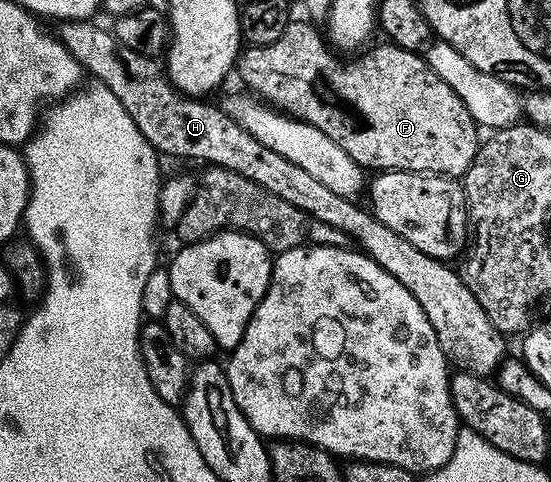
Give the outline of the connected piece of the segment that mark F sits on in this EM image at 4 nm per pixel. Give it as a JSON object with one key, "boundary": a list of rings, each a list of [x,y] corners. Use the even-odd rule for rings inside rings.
{"boundary":[[[291,19],[282,36],[278,41],[273,42],[269,46],[246,46],[237,58],[236,74],[239,73],[240,79],[255,93],[260,100],[267,102],[276,110],[283,112],[285,115],[294,119],[301,120],[315,126],[316,129],[322,130],[327,137],[331,137],[331,141],[335,141],[335,145],[339,145],[339,149],[343,149],[343,153],[347,153],[347,157],[351,157],[358,163],[362,169],[374,167],[374,172],[383,171],[420,171],[431,175],[443,175],[446,177],[461,177],[469,170],[469,166],[473,164],[473,158],[477,155],[479,146],[478,123],[472,119],[471,113],[467,111],[467,105],[463,105],[463,101],[459,101],[459,97],[455,97],[451,85],[444,83],[440,77],[435,74],[435,69],[431,69],[427,65],[427,61],[418,52],[408,51],[402,47],[396,47],[394,43],[388,41],[382,42],[382,47],[373,47],[366,53],[362,59],[353,59],[348,63],[348,58],[342,57],[340,54],[334,53],[326,38],[317,31],[316,24],[310,20]]]}

